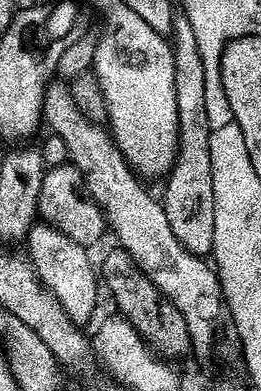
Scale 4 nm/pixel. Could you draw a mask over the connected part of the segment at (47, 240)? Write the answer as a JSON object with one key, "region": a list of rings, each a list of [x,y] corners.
{"region":[[[35,223],[32,226],[27,233],[25,246],[30,263],[39,275],[40,284],[59,300],[69,319],[76,323],[89,320],[99,301],[99,289],[101,293],[96,266],[95,269],[91,266],[91,257],[87,254],[90,252],[84,246],[73,243],[69,235],[61,235],[61,231],[46,223]]]}

